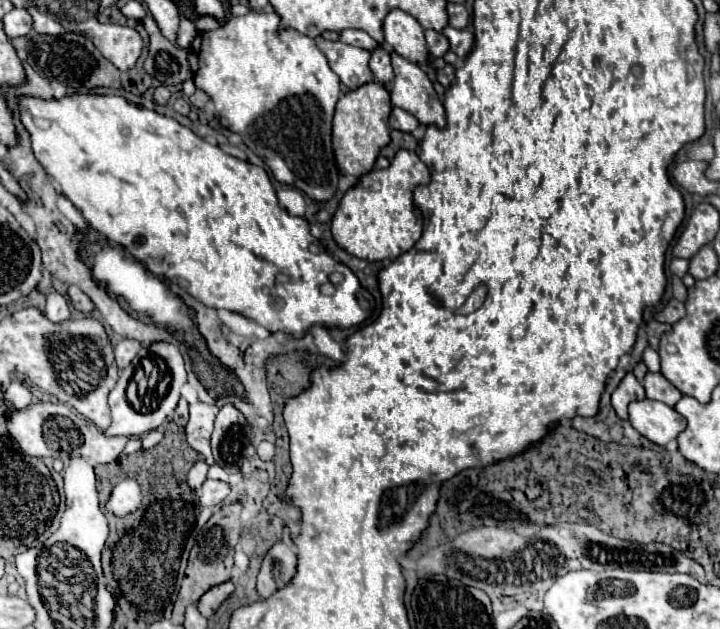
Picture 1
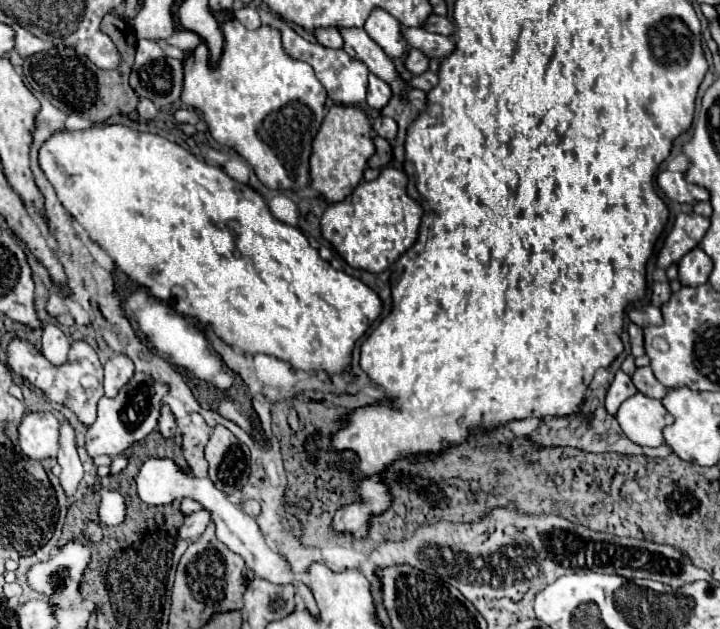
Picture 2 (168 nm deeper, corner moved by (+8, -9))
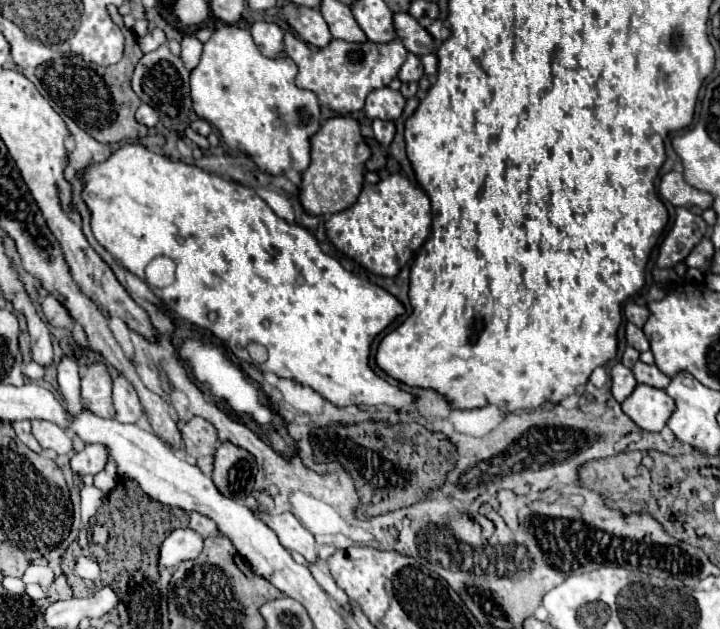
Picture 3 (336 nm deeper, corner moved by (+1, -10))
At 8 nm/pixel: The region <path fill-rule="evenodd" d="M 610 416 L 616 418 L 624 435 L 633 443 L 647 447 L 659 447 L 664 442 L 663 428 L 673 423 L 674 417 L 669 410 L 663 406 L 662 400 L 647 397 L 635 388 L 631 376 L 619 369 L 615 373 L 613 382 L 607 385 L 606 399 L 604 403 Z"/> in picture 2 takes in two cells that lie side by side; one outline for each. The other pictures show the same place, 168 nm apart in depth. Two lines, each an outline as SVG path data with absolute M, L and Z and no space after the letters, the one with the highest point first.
M619 369L615 373L613 382L607 385L605 407L610 416L617 414L620 405L623 404L626 399L635 395L637 388L633 383L631 376L624 373L623 370Z
M640 391L620 405L614 418L633 443L651 448L662 446L663 428L674 420L662 400L647 397Z

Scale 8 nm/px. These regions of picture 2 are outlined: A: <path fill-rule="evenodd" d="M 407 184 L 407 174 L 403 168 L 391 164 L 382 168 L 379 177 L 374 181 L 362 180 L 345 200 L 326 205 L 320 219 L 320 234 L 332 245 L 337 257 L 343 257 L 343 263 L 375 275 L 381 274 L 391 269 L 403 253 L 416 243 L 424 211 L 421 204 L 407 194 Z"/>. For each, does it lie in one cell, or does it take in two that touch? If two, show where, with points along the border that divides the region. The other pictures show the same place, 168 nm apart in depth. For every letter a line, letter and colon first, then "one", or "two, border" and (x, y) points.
A: one

